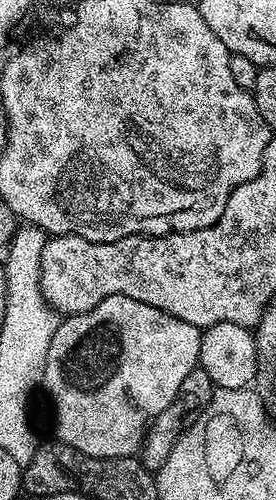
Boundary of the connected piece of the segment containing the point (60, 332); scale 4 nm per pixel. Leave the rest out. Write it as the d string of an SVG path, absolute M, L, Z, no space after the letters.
M127 296L104 298L104 302L100 302L100 306L92 306L92 310L75 316L66 316L59 323L56 334L52 334L52 342L48 346L48 358L42 371L41 387L44 392L46 388L47 394L50 395L50 408L54 411L54 432L58 435L55 437L61 443L72 446L89 456L112 458L113 456L135 455L142 447L142 439L146 437L147 428L162 411L168 410L168 406L172 406L172 398L176 398L176 390L180 390L184 378L188 378L188 374L192 374L192 370L199 367L202 334L203 329L192 326L192 322L180 322L180 318L172 318L172 314L168 314L164 310L156 310L156 306L136 302L136 298Z

